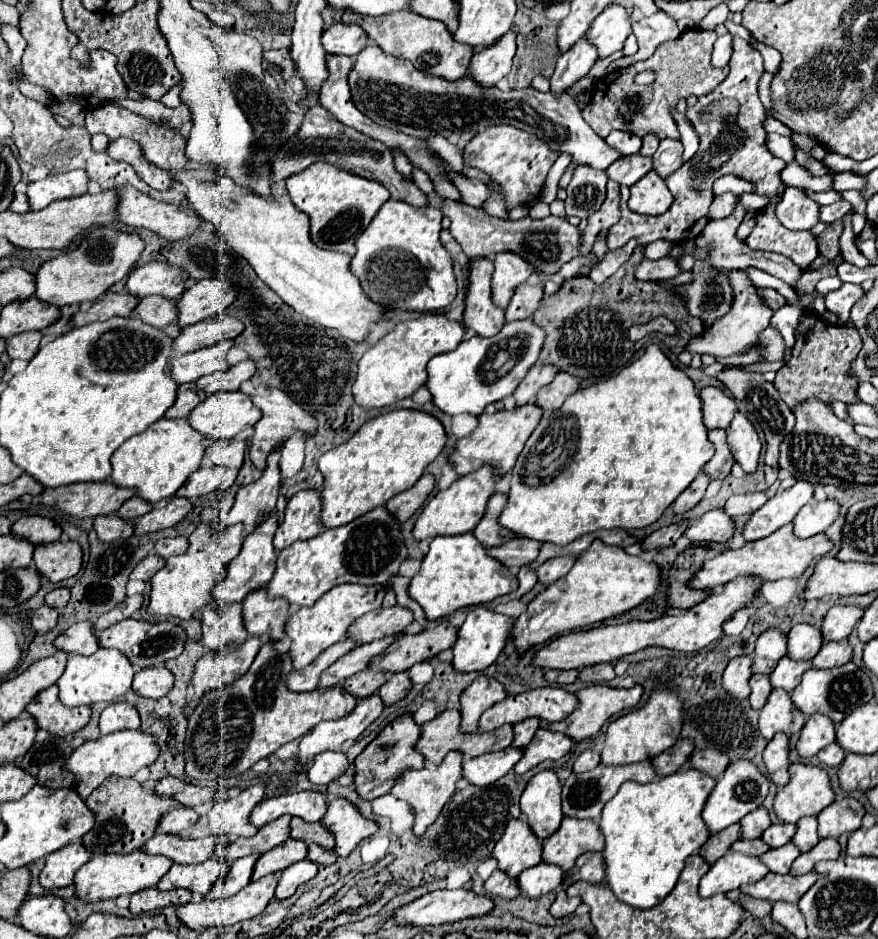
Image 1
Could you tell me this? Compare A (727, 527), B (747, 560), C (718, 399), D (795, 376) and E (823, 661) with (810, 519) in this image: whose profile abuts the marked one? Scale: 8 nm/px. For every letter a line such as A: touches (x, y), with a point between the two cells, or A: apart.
A: apart
B: touches (803, 538)
C: apart
D: apart
E: apart

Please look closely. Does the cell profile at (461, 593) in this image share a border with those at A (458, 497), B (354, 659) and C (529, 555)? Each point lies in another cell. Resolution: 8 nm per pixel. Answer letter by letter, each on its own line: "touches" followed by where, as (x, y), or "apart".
A: touches (452, 534)
B: apart
C: touches (499, 561)

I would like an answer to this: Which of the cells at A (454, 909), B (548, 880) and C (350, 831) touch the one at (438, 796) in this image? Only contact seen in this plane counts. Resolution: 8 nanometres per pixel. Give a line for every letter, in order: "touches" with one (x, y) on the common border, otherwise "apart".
A: apart
B: apart
C: apart

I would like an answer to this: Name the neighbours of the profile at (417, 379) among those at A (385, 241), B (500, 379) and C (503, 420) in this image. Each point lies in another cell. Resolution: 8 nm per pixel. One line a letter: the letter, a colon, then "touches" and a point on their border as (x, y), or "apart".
A: touches (436, 311)
B: touches (434, 356)
C: apart

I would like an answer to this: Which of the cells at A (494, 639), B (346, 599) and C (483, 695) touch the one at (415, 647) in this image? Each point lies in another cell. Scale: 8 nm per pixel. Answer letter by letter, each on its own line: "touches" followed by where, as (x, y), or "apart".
A: touches (456, 639)
B: apart
C: apart

